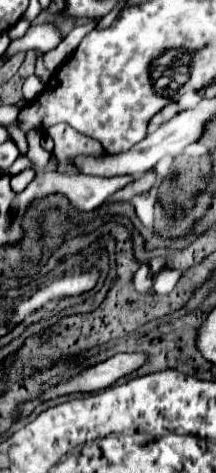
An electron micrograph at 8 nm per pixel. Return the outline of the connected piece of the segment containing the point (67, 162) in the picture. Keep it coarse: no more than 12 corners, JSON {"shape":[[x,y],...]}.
{"shape":[[66,123],[50,127],[64,175],[80,175],[74,159],[106,155],[98,141]]}

